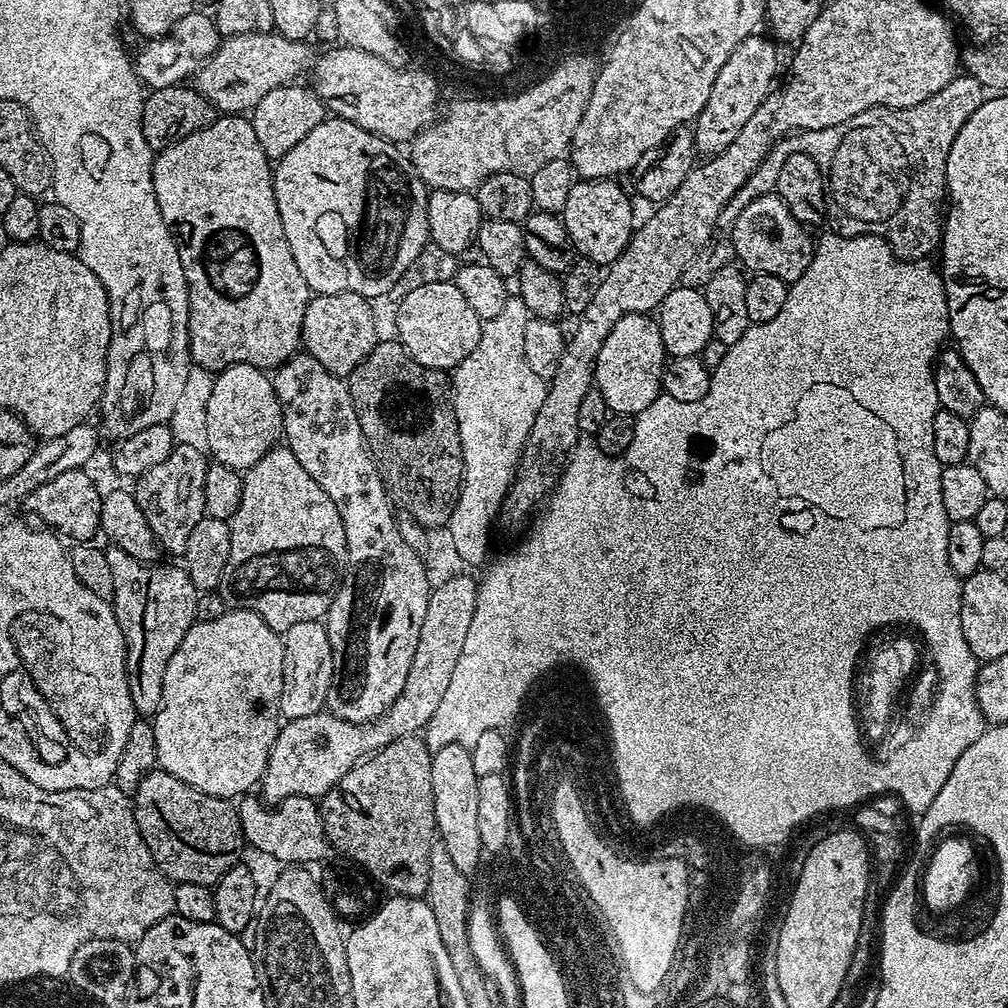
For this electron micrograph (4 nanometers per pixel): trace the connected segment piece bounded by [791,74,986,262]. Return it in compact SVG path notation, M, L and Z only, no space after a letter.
M967 74L957 75L945 88L938 90L938 94L934 94L934 98L926 98L926 102L912 102L908 108L899 108L893 106L891 108L871 108L862 114L858 114L854 118L850 118L846 122L842 122L838 126L830 126L826 130L814 130L813 132L797 132L791 137L792 151L801 152L809 155L811 159L820 167L820 173L824 179L824 191L826 193L826 216L832 219L831 227L839 232L842 236L880 236L887 240L892 247L895 256L899 256L902 260L918 261L931 257L931 252L941 247L942 244L942 208L936 203L946 196L948 183L946 182L946 158L950 154L950 146L954 142L954 138L958 134L958 130L962 130L962 126L966 122L966 118L970 118L970 114L974 114L974 110L978 110L978 106L982 106L986 99L986 89L973 76Z

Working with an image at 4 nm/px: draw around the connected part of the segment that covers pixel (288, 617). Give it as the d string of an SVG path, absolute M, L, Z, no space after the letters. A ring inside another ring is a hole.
M286 446L271 448L253 468L247 469L243 473L243 478L242 502L238 505L238 510L232 515L230 521L232 525L230 530L230 558L226 562L224 577L218 589L220 597L224 599L224 603L229 609L244 608L247 612L258 614L258 618L262 618L262 622L266 622L266 626L270 626L270 630L281 634L290 630L290 626L296 625L297 622L323 621L327 617L334 598L340 593L340 585L344 583L348 567L346 530L342 526L338 506L334 506L334 502L330 502L330 494L326 494L326 490L322 490L322 486L318 486L318 482L314 482L314 478L310 478L310 474L306 474L302 462L298 462L298 458L294 458L294 454Z

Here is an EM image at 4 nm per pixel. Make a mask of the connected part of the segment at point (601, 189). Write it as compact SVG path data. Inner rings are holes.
M577 179L570 190L570 198L566 198L566 206L562 213L565 230L572 240L575 251L583 259L591 260L599 266L614 263L632 239L632 203L629 196L622 194L615 179Z

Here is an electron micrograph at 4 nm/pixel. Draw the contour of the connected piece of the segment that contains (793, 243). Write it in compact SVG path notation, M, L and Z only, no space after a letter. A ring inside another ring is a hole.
M769 194L750 202L750 206L735 213L734 219L730 229L732 250L749 273L774 274L774 278L782 278L789 286L806 274L806 266L810 266L814 255L814 236L800 225L801 217L793 214L779 196Z

